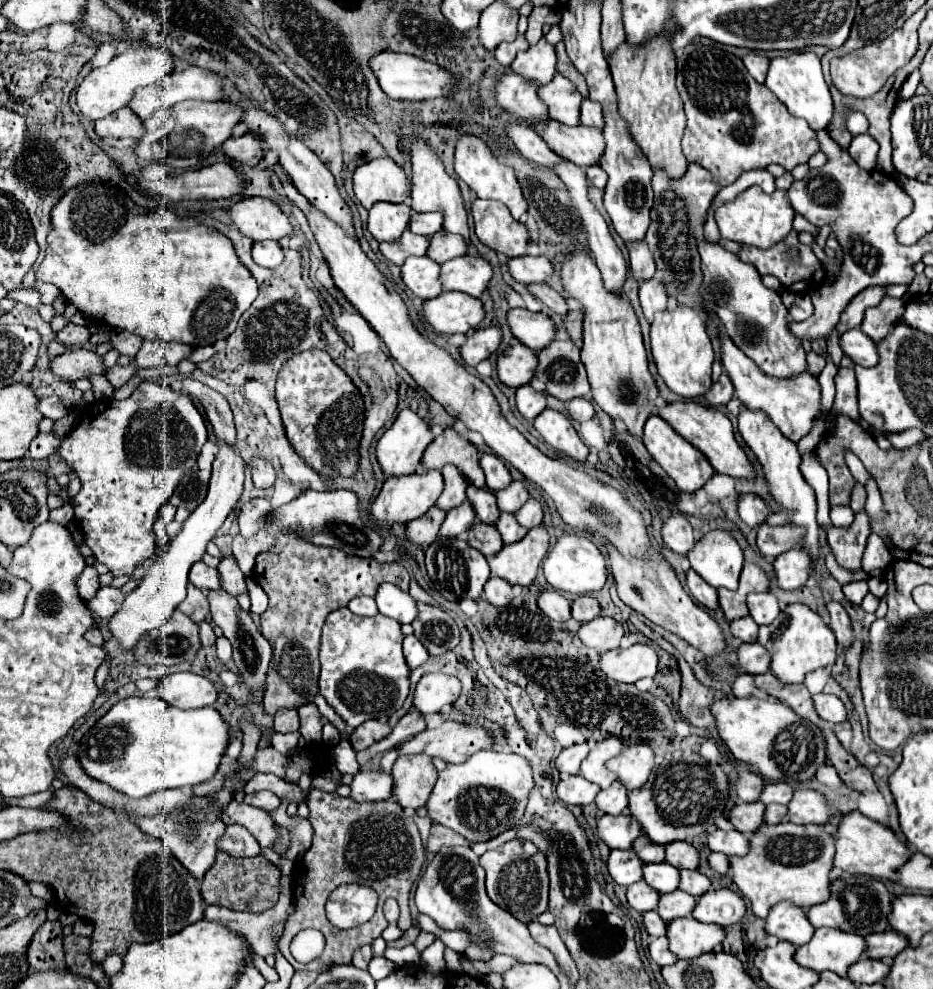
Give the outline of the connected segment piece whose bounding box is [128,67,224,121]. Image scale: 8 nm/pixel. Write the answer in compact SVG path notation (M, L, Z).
M190 67L188 71L182 73L170 73L164 79L160 79L154 85L148 85L144 89L136 89L134 97L130 99L128 107L132 109L134 115L138 115L142 121L148 119L154 111L158 109L170 109L172 105L180 103L180 101L188 101L188 99L196 99L196 101L218 101L222 99L224 91L222 91L222 83L218 79L216 73L202 69L202 67Z

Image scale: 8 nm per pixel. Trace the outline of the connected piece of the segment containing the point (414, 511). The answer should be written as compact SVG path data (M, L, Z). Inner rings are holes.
M428 471L428 473L412 473L412 475L404 475L404 477L388 477L378 493L378 497L372 501L370 507L370 515L372 519L386 527L392 523L410 523L418 517L422 517L440 497L444 489L444 481L442 481L442 473L440 471Z

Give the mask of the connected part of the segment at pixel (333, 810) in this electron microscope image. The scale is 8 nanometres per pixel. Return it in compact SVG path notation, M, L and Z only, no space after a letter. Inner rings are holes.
M312 791L308 795L310 809L310 825L314 827L314 841L306 855L294 865L294 911L286 921L286 929L282 939L278 941L278 949L290 961L294 969L320 969L330 965L344 965L352 961L352 955L358 947L370 945L382 931L388 927L388 921L382 913L384 901L388 897L396 899L400 905L398 927L402 931L412 927L412 915L408 907L410 889L420 875L424 865L424 849L420 841L420 833L412 817L394 801L378 801L378 803L354 803L348 797L340 797L336 793ZM342 883L370 883L370 887L378 893L380 903L376 915L354 929L342 931L334 927L326 915L324 905L330 893ZM306 927L322 931L326 937L326 947L322 955L310 963L300 963L290 955L290 941L294 935Z

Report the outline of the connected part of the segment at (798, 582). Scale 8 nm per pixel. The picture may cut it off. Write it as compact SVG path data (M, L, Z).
M790 549L776 557L774 561L774 573L776 583L780 589L794 591L802 585L806 585L808 569L810 567L810 555L804 549Z

